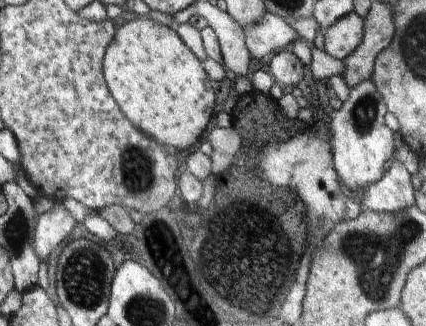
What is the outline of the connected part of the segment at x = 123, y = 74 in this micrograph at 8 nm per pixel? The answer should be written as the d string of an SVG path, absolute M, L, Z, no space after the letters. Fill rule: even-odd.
M137 16L115 30L115 36L105 48L105 56L101 60L101 74L121 114L143 134L151 136L163 146L173 146L177 152L195 144L211 118L215 96L209 86L211 82L203 72L203 64L195 58L193 52L185 48L175 30L151 20L149 16Z

